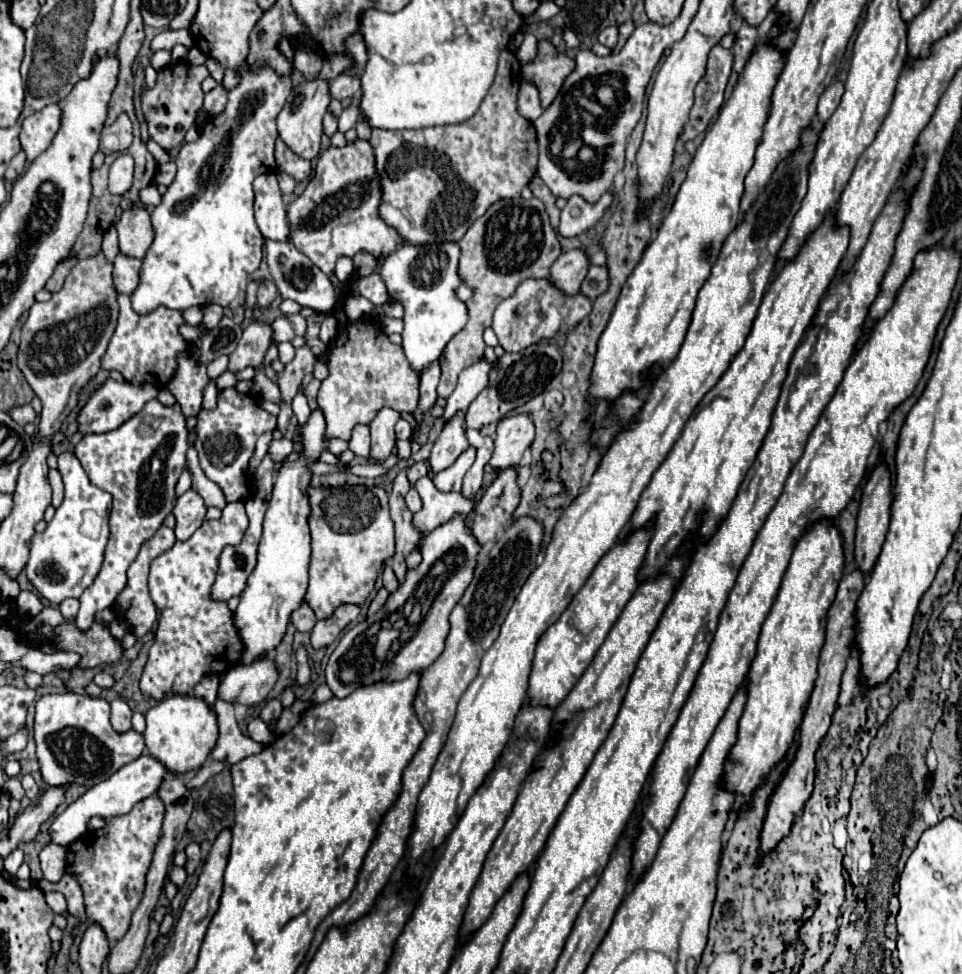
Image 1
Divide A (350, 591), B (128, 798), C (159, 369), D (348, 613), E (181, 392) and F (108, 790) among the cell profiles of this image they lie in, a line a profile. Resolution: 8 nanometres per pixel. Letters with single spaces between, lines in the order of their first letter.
A
B F
C
D
E

